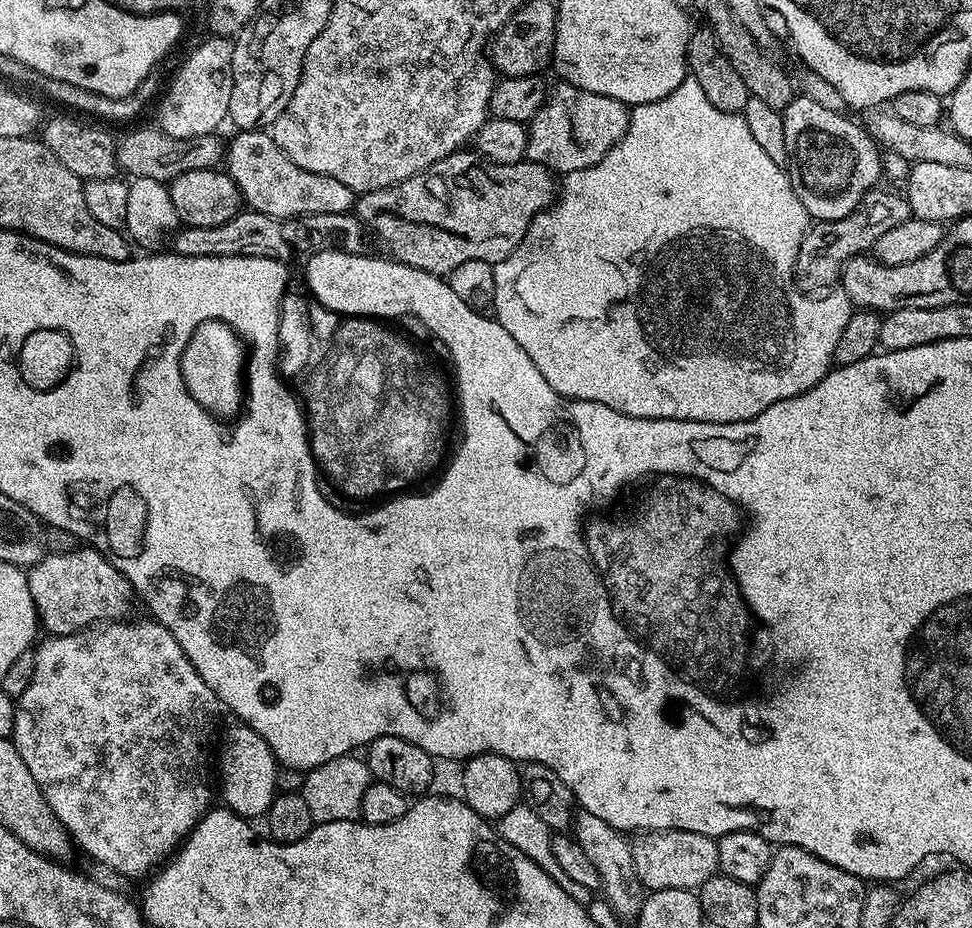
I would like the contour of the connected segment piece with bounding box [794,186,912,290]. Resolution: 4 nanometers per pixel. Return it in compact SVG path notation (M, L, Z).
M884 186L871 189L862 198L860 207L841 220L822 220L813 223L798 246L794 282L802 290L812 290L818 284L835 285L844 271L844 263L854 256L875 249L878 238L912 216L907 195L887 192Z

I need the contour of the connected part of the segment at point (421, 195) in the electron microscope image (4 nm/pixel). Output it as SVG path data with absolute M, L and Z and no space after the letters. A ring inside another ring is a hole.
M457 150L434 162L426 170L389 188L357 195L354 214L388 248L387 255L399 264L420 268L441 278L447 277L462 262L501 264L524 241L530 222L550 207L558 196L558 180L553 169L523 159L509 164L487 160L475 151Z

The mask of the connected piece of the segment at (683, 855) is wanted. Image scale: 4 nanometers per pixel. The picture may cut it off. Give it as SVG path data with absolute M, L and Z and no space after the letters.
M682 830L646 832L637 835L631 845L640 883L652 892L667 888L696 890L718 872L718 846L710 836Z

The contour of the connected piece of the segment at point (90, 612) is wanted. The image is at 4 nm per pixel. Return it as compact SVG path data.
M77 546L72 552L48 552L27 573L39 627L53 636L69 636L101 622L123 621L132 600L134 604L132 583L91 546Z

